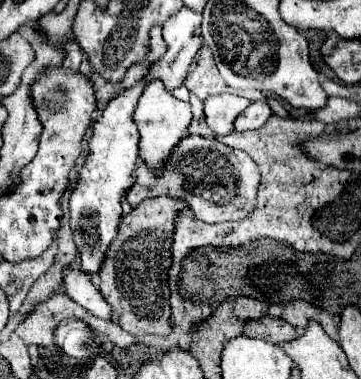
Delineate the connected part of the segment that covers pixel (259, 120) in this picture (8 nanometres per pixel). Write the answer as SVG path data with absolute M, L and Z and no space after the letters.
M267 99L251 101L251 105L237 117L235 131L253 131L267 123L267 119L273 115L273 109L269 107Z

